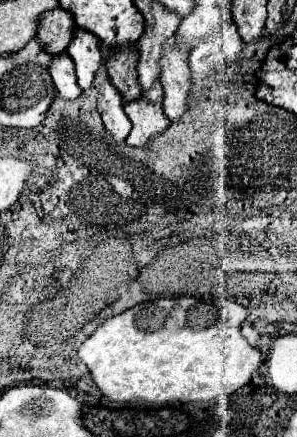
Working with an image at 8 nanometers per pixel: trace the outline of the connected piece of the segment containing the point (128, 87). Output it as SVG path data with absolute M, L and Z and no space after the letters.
M134 48L118 50L106 62L110 82L122 94L124 102L132 102L142 94L142 88L138 84L136 62L138 62L138 50L134 50Z

